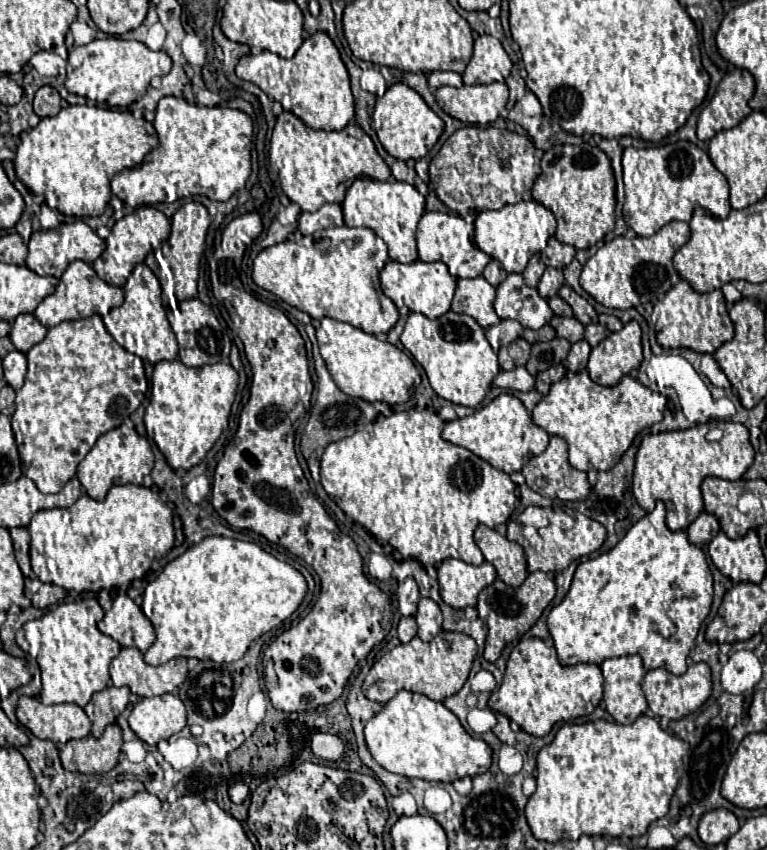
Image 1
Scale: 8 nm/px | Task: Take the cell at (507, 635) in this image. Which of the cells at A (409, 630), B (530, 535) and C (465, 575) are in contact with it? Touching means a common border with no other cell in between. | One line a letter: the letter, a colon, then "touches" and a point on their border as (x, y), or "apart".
A: apart
B: touches (542, 571)
C: touches (481, 591)

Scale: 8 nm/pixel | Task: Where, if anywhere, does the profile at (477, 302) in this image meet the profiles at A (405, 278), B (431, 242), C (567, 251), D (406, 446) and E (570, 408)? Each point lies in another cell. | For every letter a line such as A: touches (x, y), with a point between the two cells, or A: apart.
A: touches (454, 293)
B: touches (469, 277)
C: apart
D: apart
E: apart

